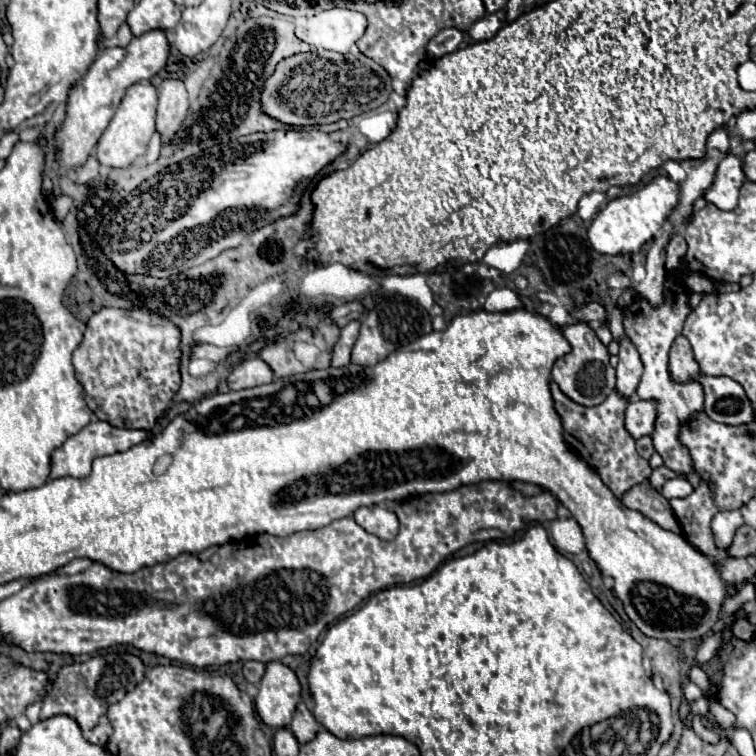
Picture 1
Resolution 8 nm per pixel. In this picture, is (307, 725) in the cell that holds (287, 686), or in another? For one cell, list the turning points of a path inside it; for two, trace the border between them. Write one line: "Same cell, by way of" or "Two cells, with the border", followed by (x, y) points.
Two cells, with the border (288, 728), (291, 725), (293, 714), (295, 713), (295, 710), (297, 709), (297, 706), (300, 704), (301, 700)

